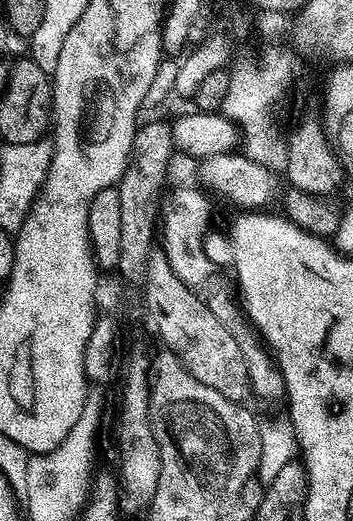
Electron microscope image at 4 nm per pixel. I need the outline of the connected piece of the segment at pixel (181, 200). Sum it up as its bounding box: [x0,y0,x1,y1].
[159,186,285,406]

